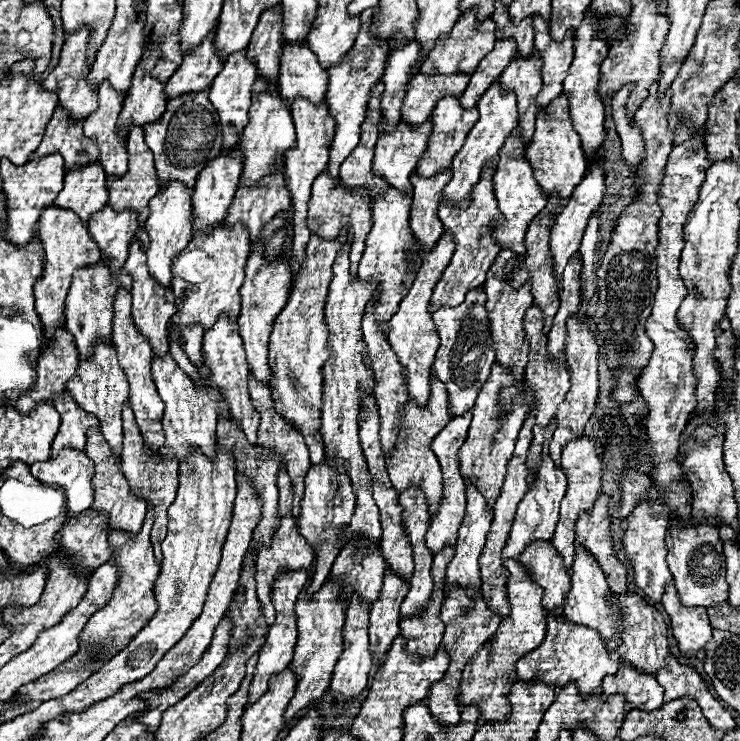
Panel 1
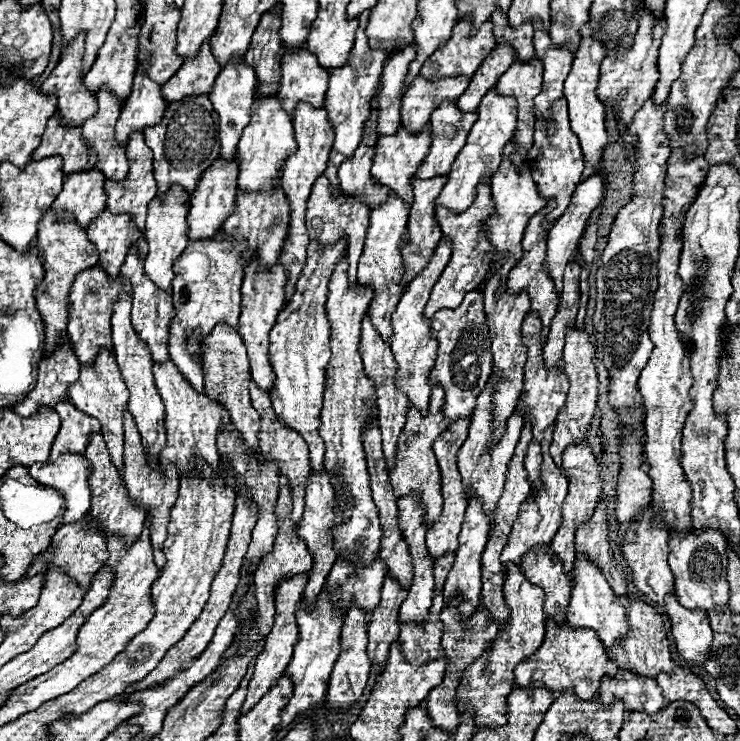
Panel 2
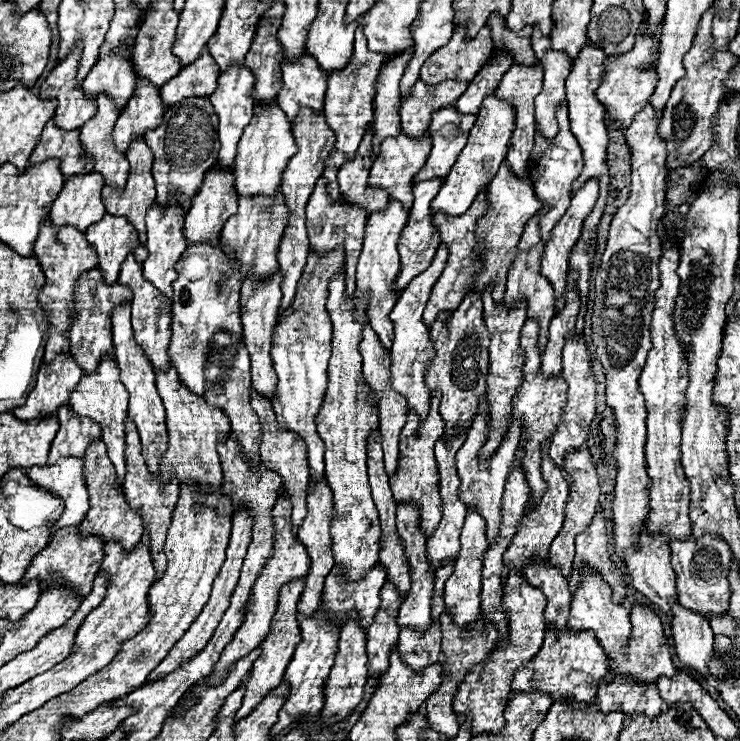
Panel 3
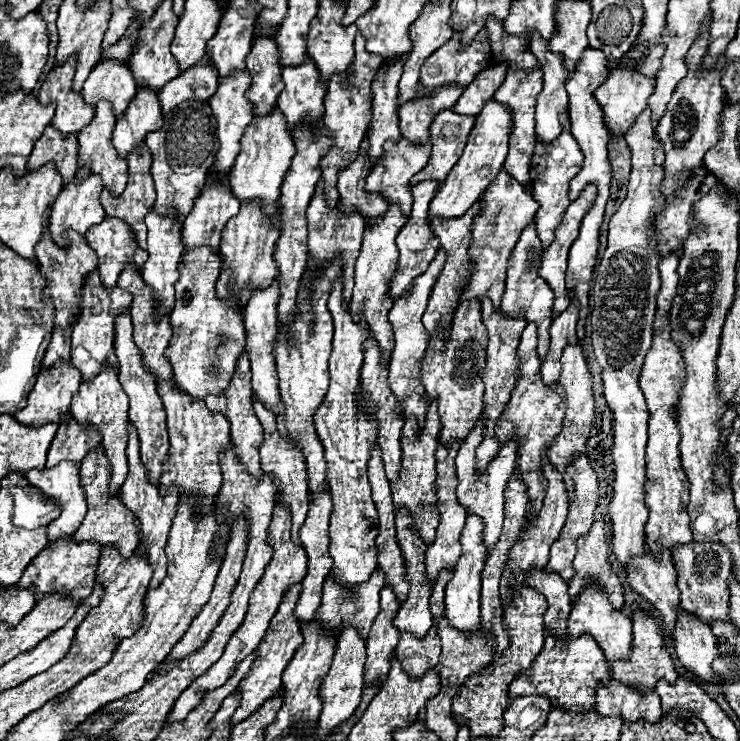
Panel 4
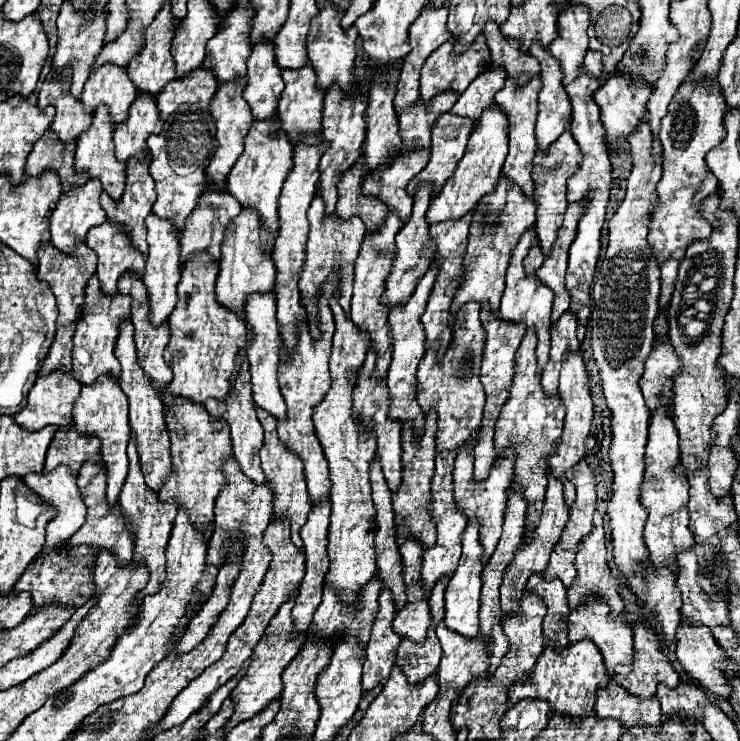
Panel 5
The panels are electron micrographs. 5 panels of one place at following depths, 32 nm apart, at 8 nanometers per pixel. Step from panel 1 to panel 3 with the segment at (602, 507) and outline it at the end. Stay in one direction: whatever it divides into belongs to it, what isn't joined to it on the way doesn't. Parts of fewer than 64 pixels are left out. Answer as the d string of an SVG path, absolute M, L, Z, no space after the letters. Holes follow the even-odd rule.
M596 512L592 522L576 536L576 558L574 558L574 574L570 576L570 592L578 588L578 574L580 566L588 564L596 572L602 574L602 578L612 588L614 602L620 602L626 596L626 580L624 570L616 570L614 562L610 560L608 552L608 530L606 530L606 518L604 512Z

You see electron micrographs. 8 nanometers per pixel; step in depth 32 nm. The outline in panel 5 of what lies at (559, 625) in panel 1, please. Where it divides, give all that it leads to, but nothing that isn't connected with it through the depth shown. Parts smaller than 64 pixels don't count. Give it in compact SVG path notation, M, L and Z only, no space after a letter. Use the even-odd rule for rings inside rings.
M584 638L568 644L566 648L556 648L554 642L546 642L544 652L538 656L534 670L530 672L530 678L524 680L524 684L512 684L512 688L508 690L508 698L510 704L516 704L524 698L542 698L550 704L552 712L560 712L564 716L588 716L594 710L596 690L606 688L608 684L610 676L606 672L604 658L592 640Z

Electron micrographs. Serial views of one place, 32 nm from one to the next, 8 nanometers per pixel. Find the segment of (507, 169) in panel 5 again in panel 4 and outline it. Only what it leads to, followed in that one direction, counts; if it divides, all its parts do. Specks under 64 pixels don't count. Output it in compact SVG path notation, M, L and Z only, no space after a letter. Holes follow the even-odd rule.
M536 68L536 70L510 70L502 82L502 86L496 90L494 98L498 102L504 102L510 112L512 112L512 122L514 122L514 128L512 128L512 134L510 134L510 152L506 156L506 170L510 176L514 176L516 180L524 182L524 184L530 184L530 158L532 158L532 152L534 152L534 146L536 146L536 132L534 132L534 108L536 108L536 96L540 94L542 90L542 70Z

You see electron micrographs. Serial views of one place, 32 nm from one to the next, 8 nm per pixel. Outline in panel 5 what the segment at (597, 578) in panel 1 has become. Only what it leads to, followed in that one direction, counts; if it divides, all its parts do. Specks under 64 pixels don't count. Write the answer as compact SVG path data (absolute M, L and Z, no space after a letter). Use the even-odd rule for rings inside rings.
M588 596L584 600L584 604L568 616L568 638L570 638L570 642L590 638L600 648L610 676L614 676L616 664L632 662L632 628L630 628L630 624L624 620L622 614L618 618L610 618L610 606L596 596Z

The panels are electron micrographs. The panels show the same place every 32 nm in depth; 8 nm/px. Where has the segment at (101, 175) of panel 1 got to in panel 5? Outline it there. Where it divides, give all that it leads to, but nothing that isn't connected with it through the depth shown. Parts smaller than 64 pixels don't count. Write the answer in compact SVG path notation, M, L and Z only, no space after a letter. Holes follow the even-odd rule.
M90 178L86 184L82 184L80 188L74 186L70 188L68 192L62 192L56 208L52 210L52 216L50 216L50 238L52 238L52 244L62 250L64 254L70 254L76 246L76 238L78 240L84 240L86 232L96 226L96 224L102 224L106 220L106 212L102 210L98 198L100 198L100 192L102 192L102 184L98 178Z

